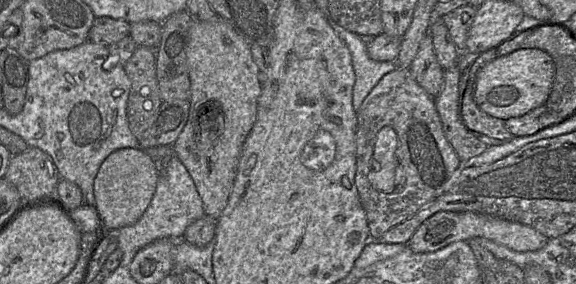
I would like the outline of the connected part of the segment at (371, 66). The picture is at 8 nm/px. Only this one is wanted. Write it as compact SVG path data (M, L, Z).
M326 17L328 23L333 28L336 35L346 44L351 57L355 72L355 83L352 92L353 109L357 112L364 99L375 87L375 85L388 73L397 69L396 62L379 62L372 60L367 52L367 45L360 36L350 32L336 22L331 17Z

